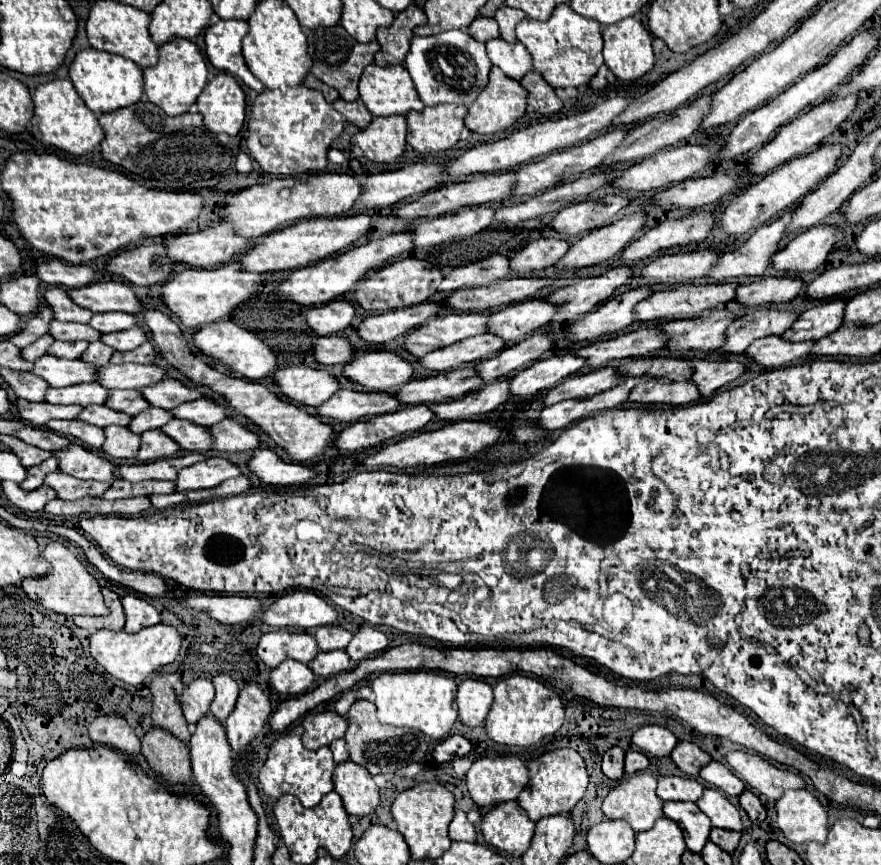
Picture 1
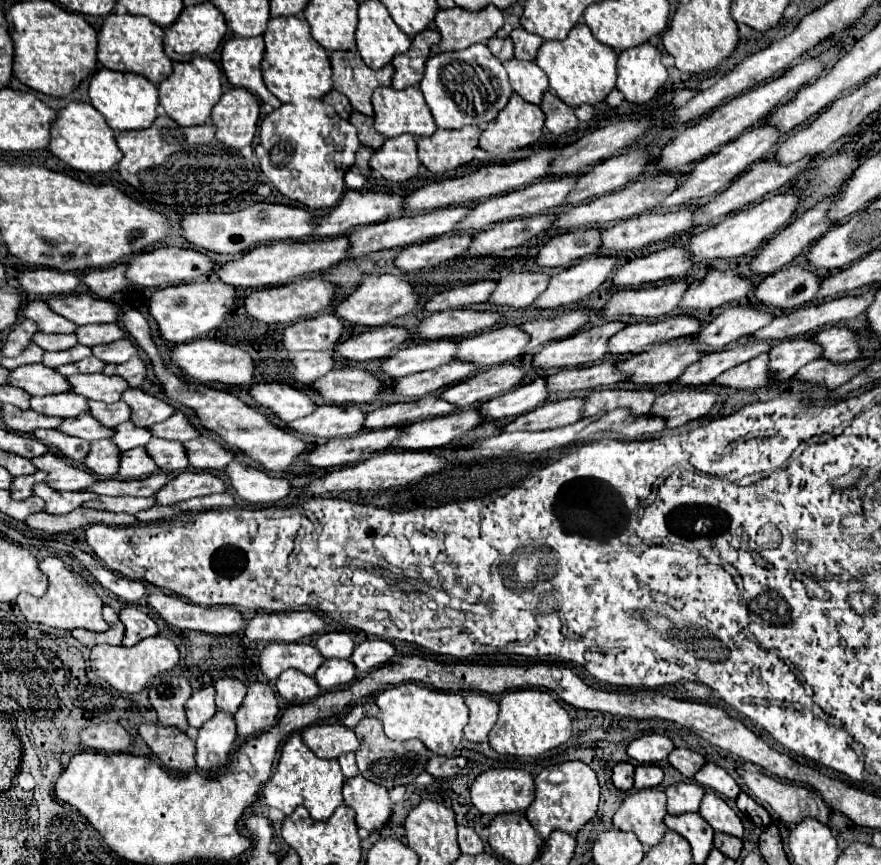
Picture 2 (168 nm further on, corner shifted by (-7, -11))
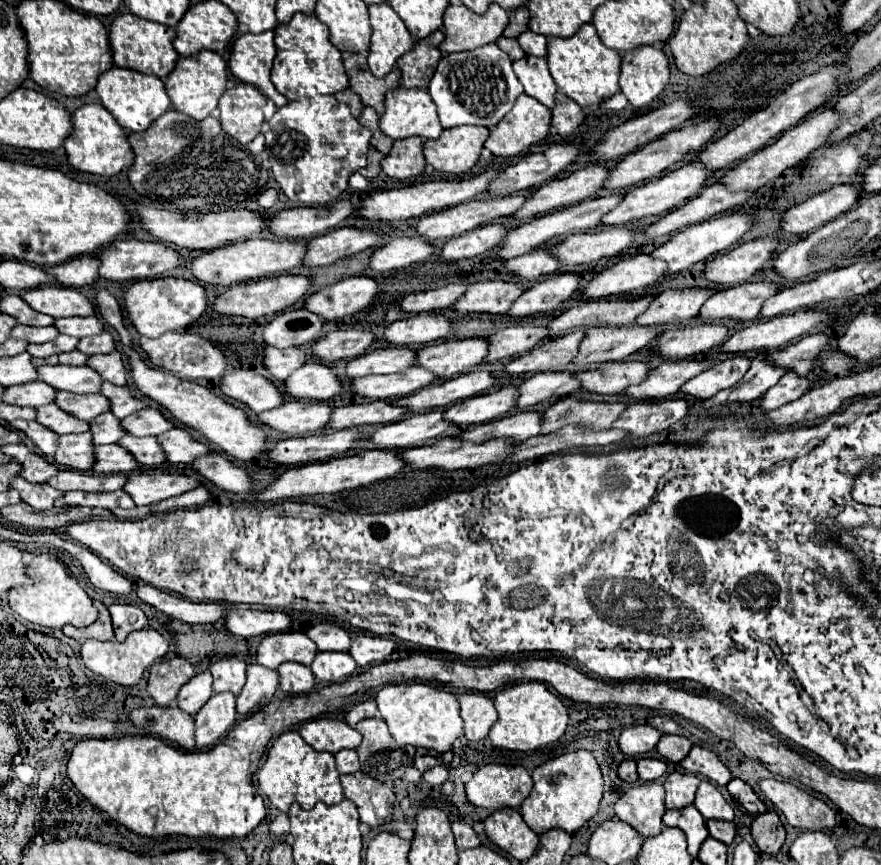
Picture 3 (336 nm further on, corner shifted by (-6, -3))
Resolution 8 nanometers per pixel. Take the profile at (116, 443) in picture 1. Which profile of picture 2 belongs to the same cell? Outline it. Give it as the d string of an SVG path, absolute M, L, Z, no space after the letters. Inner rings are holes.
M97 440L91 444L91 452L85 460L85 466L101 478L111 478L119 472L119 448L113 440Z

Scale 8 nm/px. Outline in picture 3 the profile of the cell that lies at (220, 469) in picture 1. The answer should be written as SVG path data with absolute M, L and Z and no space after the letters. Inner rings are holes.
M144 472L144 474L130 474L126 484L122 486L124 492L128 492L136 506L156 504L174 496L180 496L182 492L188 492L196 488L198 482L192 476L184 474L166 474L166 472Z

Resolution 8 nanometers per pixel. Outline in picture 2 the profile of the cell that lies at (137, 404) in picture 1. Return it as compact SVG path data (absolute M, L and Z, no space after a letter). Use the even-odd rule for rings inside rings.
M121 400L115 404L103 404L103 402L89 402L91 408L91 416L95 416L101 424L107 424L107 428L115 428L123 422L129 422L131 416L131 408Z

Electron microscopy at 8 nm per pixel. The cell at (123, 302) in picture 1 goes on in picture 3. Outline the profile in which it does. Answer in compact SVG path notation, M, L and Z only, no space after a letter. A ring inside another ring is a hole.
M42 286L34 290L20 292L20 298L36 312L48 314L48 316L92 316L94 306L90 300L80 294L74 288L64 288L64 286Z

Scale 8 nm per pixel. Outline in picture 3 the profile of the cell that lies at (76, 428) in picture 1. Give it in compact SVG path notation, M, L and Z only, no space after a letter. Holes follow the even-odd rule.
M14 420L14 422L10 422L10 428L24 432L24 434L32 440L32 444L34 444L36 448L40 448L40 452L42 452L44 456L52 456L52 454L54 454L54 448L56 448L56 444L58 444L58 436L56 436L54 432L50 432L48 428L44 428L42 424L36 424L34 420L32 420L32 422Z

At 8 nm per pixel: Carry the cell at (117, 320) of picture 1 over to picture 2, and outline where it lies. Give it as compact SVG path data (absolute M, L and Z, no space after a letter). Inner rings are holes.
M89 324L89 326L79 326L75 334L79 338L79 344L93 348L97 344L109 344L121 340L125 336L125 330L119 324Z

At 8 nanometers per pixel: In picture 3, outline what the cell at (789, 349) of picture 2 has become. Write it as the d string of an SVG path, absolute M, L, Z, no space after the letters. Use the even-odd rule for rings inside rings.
M758 354L752 360L752 366L746 372L746 376L734 388L722 390L714 398L704 400L702 404L706 410L710 410L714 406L724 406L724 404L734 404L734 402L738 404L754 402L760 396L764 396L766 390L772 388L782 378L782 374L786 374L784 368L772 368L770 364L766 364L766 354Z

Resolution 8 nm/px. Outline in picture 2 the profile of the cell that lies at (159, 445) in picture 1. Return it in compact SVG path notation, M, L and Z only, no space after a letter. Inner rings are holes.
M131 448L121 454L121 468L119 468L121 478L127 480L143 478L155 472L159 472L159 466L155 464L155 460L151 460L151 456L147 456L145 448Z

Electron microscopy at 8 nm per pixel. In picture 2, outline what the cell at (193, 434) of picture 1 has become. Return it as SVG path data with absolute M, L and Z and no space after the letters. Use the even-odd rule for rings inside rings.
M151 438L151 442L145 448L153 456L153 460L159 464L159 468L163 472L181 472L181 470L189 468L187 452L183 452L181 442Z

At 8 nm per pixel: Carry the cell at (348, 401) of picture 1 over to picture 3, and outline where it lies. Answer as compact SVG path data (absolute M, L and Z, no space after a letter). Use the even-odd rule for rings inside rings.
M284 402L278 408L260 412L258 414L258 422L262 426L268 426L268 428L278 430L278 432L284 432L288 436L318 434L318 432L324 432L326 430L326 422L330 418L330 412L332 412L332 408L328 404L322 404L322 402Z

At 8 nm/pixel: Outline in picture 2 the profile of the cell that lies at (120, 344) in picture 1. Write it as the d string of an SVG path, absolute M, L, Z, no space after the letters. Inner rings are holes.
M129 338L93 348L93 356L107 362L107 364L123 364L123 362L131 360L135 354L137 354L137 348Z

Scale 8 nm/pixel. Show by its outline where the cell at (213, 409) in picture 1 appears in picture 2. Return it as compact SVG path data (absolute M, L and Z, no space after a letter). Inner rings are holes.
M175 412L171 420L153 424L151 432L153 436L167 438L167 440L179 440L179 442L187 442L187 440L193 440L195 436L201 436L201 432L189 422L185 412Z

